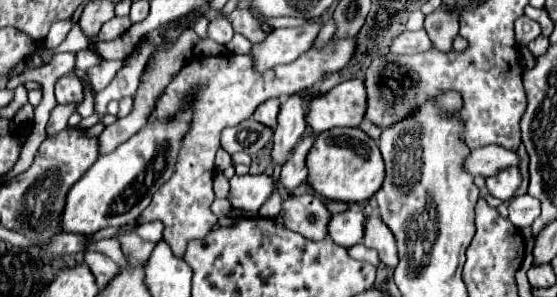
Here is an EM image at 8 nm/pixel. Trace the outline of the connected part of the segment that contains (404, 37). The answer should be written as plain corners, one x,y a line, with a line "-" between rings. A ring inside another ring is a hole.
424,29
420,31
404,31
400,33
394,43
392,43
392,51
394,53
418,53
418,51
428,51
432,47
432,41
428,37
428,33

